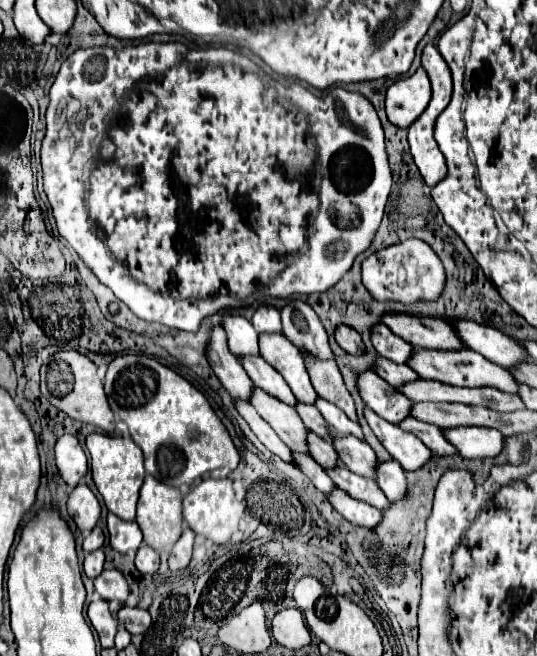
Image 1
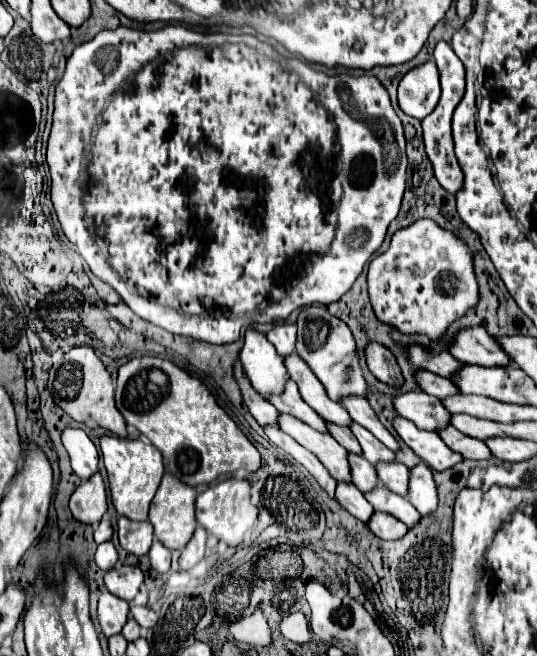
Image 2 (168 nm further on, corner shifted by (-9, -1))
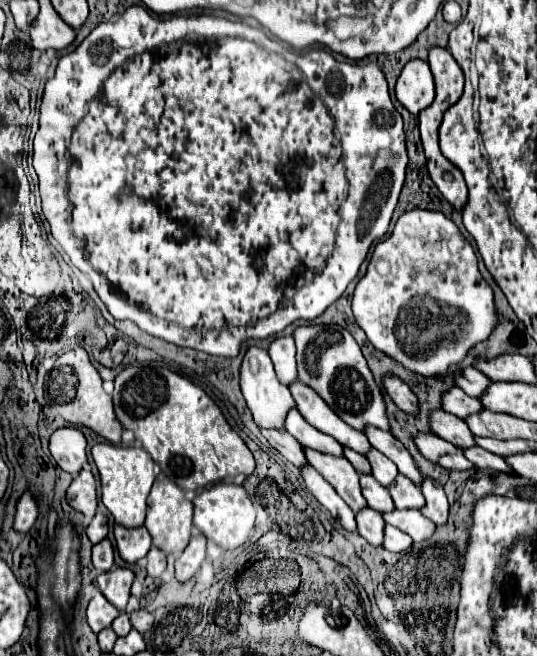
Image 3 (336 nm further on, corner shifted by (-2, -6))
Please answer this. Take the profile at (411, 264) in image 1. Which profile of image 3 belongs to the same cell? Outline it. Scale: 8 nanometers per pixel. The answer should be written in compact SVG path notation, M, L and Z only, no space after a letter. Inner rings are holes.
M421 208L405 212L397 220L391 236L375 246L367 272L357 282L353 294L353 314L377 350L421 376L447 374L449 368L465 358L475 342L487 340L497 326L493 290L477 268L473 246L441 212Z

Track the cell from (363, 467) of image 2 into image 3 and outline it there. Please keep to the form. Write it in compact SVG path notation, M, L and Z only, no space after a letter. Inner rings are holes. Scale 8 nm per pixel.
M361 474L361 492L365 494L367 506L377 510L377 512L387 512L387 510L395 508L385 486L381 486L371 474L367 474L367 476Z

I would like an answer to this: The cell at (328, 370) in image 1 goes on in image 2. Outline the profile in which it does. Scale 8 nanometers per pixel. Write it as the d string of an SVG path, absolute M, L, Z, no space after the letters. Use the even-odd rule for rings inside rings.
M344 397L342 405L344 405L344 409L350 413L350 417L352 417L358 425L366 427L366 429L368 429L372 435L376 435L376 439L380 439L388 449L392 449L394 453L400 451L398 437L394 437L394 435L378 421L374 409L370 407L370 403L368 403L366 399L362 399L362 397Z

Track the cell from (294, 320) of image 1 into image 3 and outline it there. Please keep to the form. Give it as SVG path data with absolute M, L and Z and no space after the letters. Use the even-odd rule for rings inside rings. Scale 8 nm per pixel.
M299 326L293 332L293 338L297 346L297 374L303 384L311 386L327 402L327 406L349 426L363 430L363 426L369 424L381 430L389 430L389 422L385 418L383 390L373 380L373 374L367 368L359 344L345 328L341 328L339 332L329 326Z

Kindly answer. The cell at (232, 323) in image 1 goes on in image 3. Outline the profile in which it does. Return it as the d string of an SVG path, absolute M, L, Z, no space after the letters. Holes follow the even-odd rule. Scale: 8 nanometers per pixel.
M249 346L241 364L241 392L245 396L245 402L257 422L257 426L261 428L283 428L283 420L285 414L289 412L289 408L295 406L295 400L289 392L289 388L285 384L279 382L279 378L275 376L273 370L273 362L267 354L267 350L257 348L257 346Z

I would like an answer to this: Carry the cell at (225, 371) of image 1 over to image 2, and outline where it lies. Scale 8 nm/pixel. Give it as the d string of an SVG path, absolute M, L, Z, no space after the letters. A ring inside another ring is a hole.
M240 361L236 363L234 367L234 375L236 375L236 381L240 383L240 389L242 389L242 397L244 397L244 403L246 407L250 409L250 413L254 415L254 419L262 425L262 427L268 427L268 425L278 425L278 409L264 401L264 397L260 397L252 387L248 387L248 379L244 377L244 373L240 371Z

